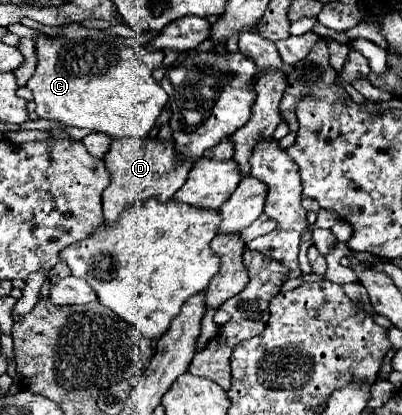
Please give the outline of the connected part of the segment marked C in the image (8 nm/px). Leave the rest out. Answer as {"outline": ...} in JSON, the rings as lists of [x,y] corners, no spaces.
{"outline":[[[78,23],[66,25],[60,35],[54,39],[36,39],[36,55],[38,65],[36,73],[28,79],[26,87],[34,93],[36,113],[40,119],[60,121],[64,125],[86,127],[90,131],[106,133],[110,137],[136,137],[146,139],[148,133],[154,129],[156,119],[160,117],[164,103],[168,101],[166,91],[154,77],[156,69],[164,67],[164,53],[148,53],[142,47],[124,45],[114,35],[100,33],[98,29],[86,29]]]}

